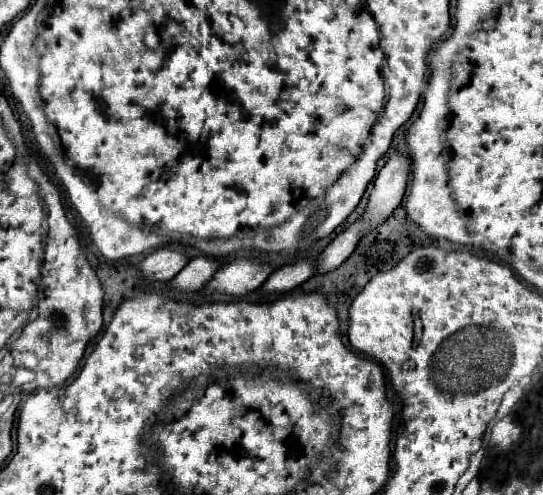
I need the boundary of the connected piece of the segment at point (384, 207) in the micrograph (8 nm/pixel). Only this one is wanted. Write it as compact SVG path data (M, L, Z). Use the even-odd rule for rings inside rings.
M391 154L385 166L379 170L373 192L369 196L369 204L363 216L369 216L373 224L387 220L387 216L401 204L401 198L407 188L409 178L409 156Z

